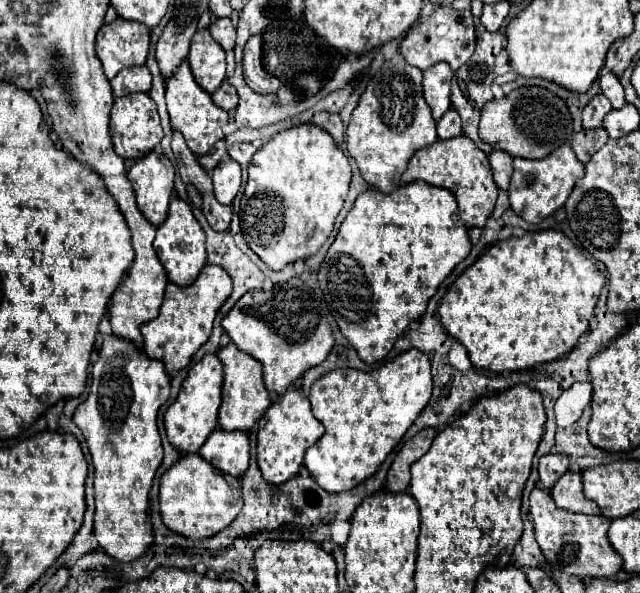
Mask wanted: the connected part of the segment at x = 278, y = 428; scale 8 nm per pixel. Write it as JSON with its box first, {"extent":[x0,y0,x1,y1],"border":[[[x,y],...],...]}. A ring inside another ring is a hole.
{"extent":[257,388,323,484],"border":[[[289,388],[275,404],[269,406],[267,414],[259,422],[257,432],[257,462],[263,472],[263,478],[271,484],[283,484],[289,478],[299,474],[299,468],[303,464],[305,450],[311,448],[319,438],[323,436],[323,426],[315,416],[311,414],[309,400],[297,392],[295,388]]]}

